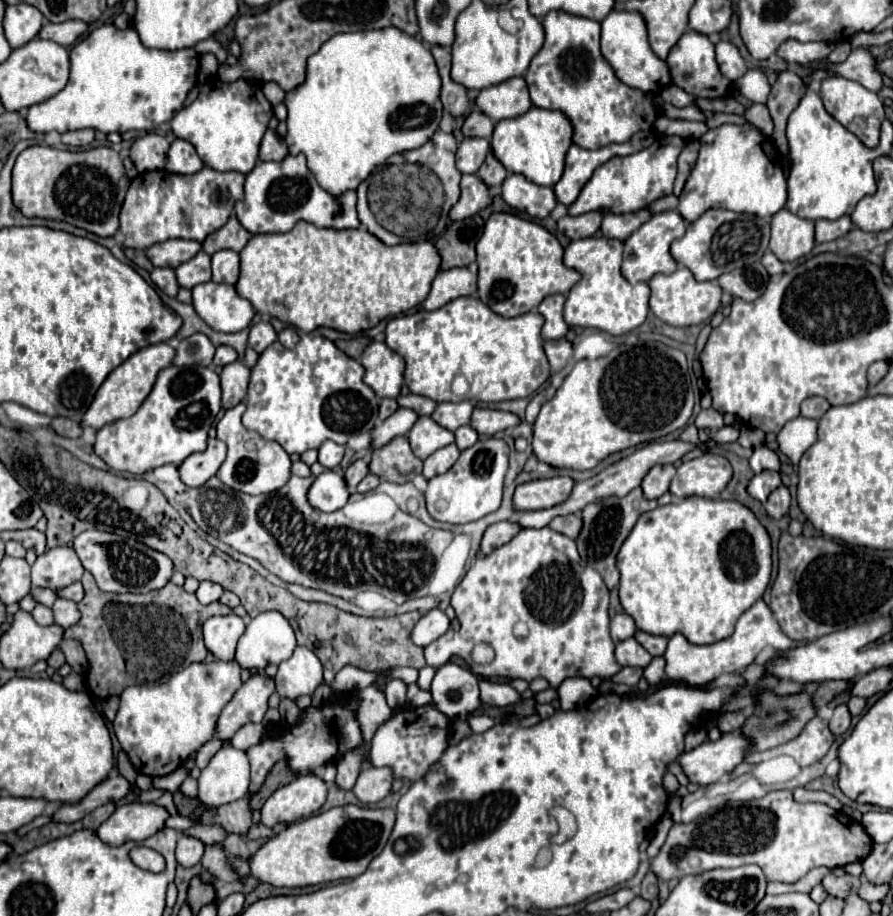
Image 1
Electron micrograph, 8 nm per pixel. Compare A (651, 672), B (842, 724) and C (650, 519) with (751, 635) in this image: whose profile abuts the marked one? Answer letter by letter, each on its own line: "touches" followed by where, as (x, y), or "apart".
A: touches (664, 668)
B: apart
C: touches (718, 640)

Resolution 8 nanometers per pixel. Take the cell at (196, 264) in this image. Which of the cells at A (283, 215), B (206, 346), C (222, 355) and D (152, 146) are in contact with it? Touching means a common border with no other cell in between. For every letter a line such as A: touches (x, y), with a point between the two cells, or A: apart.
A: apart
B: apart
C: apart
D: apart

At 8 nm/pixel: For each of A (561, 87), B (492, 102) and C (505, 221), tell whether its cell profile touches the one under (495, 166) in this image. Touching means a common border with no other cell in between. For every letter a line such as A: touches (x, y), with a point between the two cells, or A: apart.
A: apart
B: apart
C: apart

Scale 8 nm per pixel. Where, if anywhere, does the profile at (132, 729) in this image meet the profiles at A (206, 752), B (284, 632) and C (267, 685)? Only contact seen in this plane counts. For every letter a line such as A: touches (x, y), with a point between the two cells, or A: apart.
A: touches (205, 742)
B: touches (238, 663)
C: touches (223, 709)

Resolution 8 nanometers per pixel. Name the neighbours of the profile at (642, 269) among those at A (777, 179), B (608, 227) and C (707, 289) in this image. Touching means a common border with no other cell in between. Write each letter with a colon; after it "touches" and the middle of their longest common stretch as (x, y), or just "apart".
A: touches (682, 215)
B: touches (638, 227)
C: touches (662, 273)

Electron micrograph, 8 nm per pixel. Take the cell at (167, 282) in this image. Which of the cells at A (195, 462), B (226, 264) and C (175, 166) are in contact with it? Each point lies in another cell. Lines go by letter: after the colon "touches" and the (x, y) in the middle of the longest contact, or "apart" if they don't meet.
A: apart
B: apart
C: apart

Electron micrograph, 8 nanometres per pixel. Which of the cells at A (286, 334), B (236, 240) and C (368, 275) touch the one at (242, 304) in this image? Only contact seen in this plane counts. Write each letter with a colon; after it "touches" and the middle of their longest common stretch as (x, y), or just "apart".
A: apart
B: apart
C: touches (245, 298)

